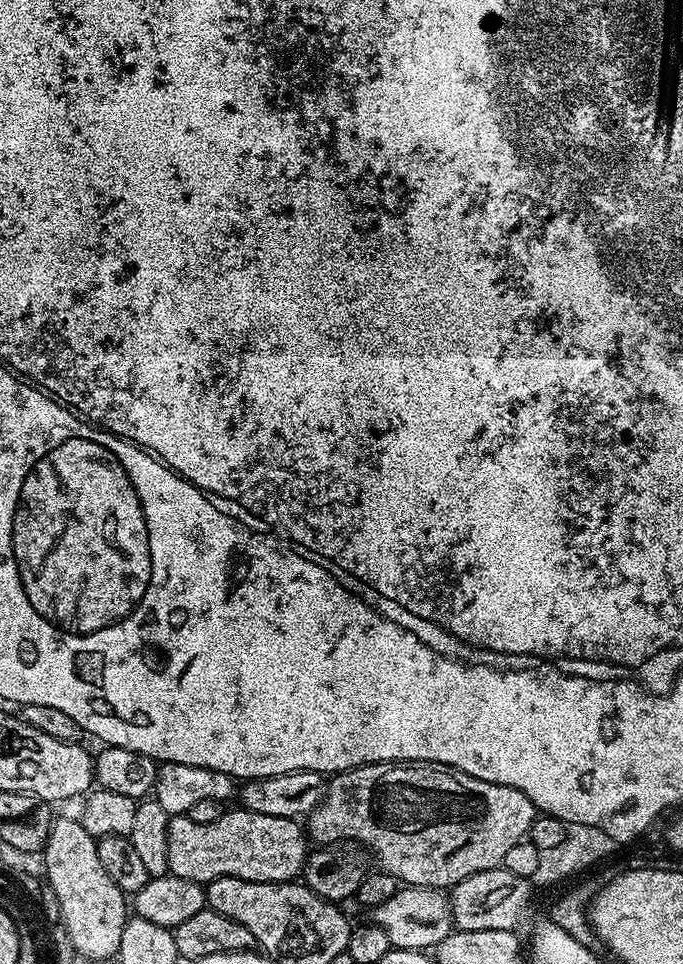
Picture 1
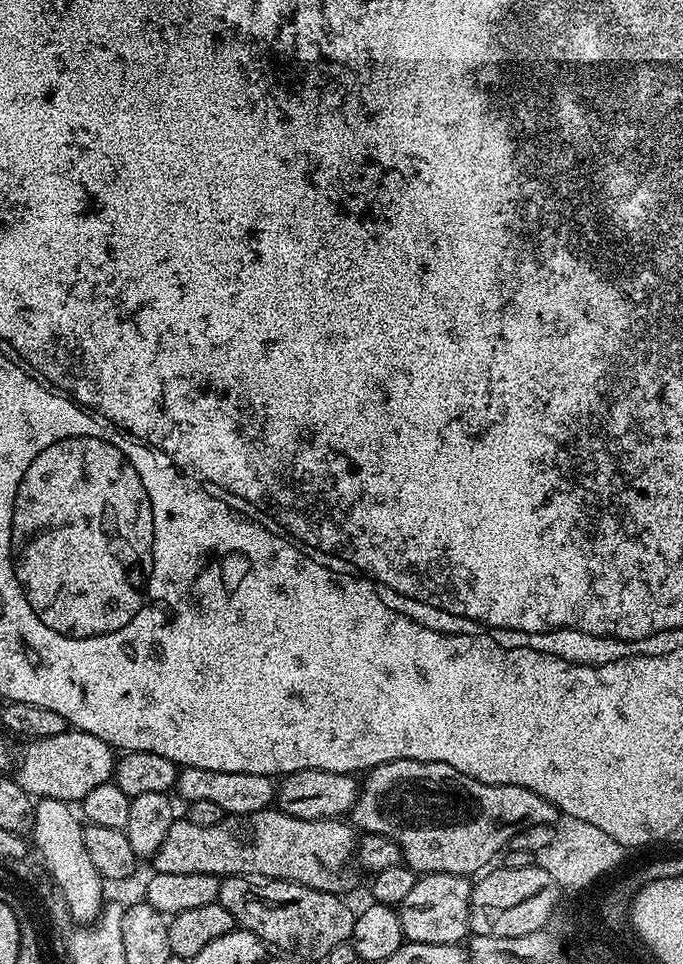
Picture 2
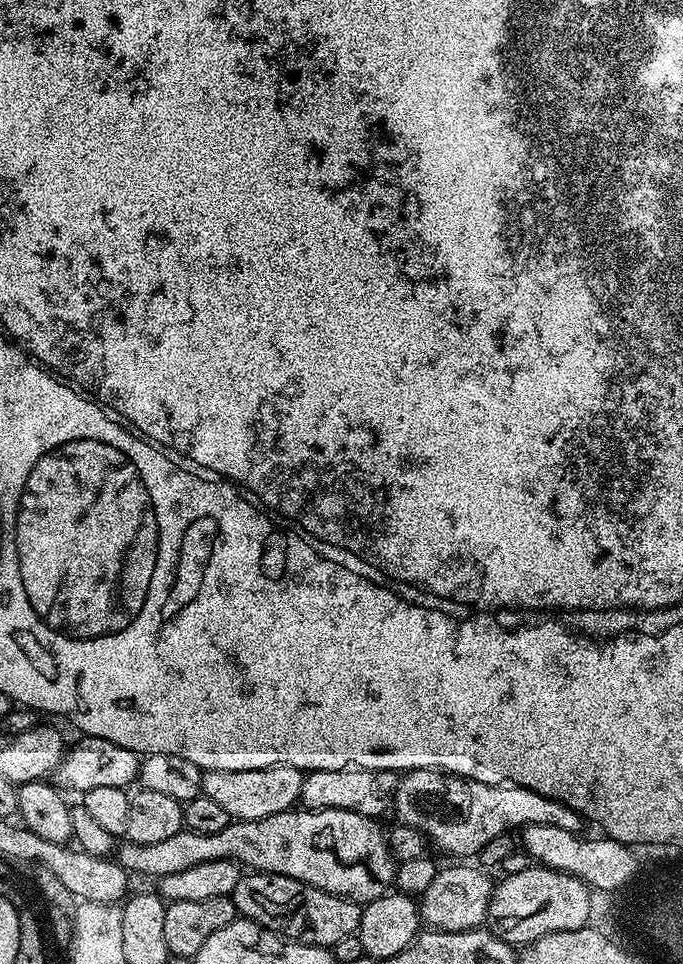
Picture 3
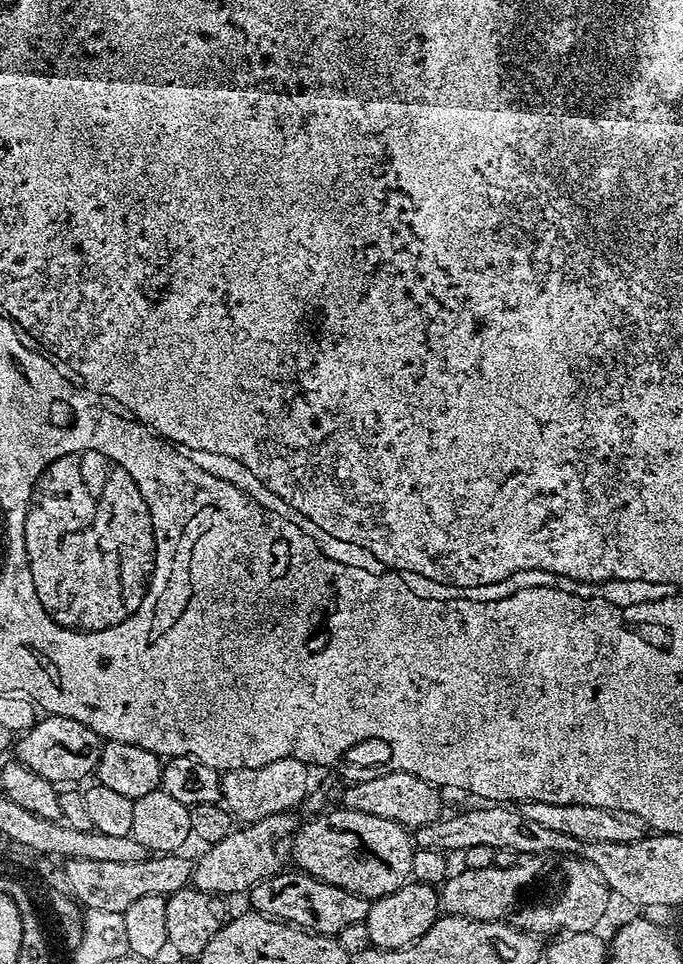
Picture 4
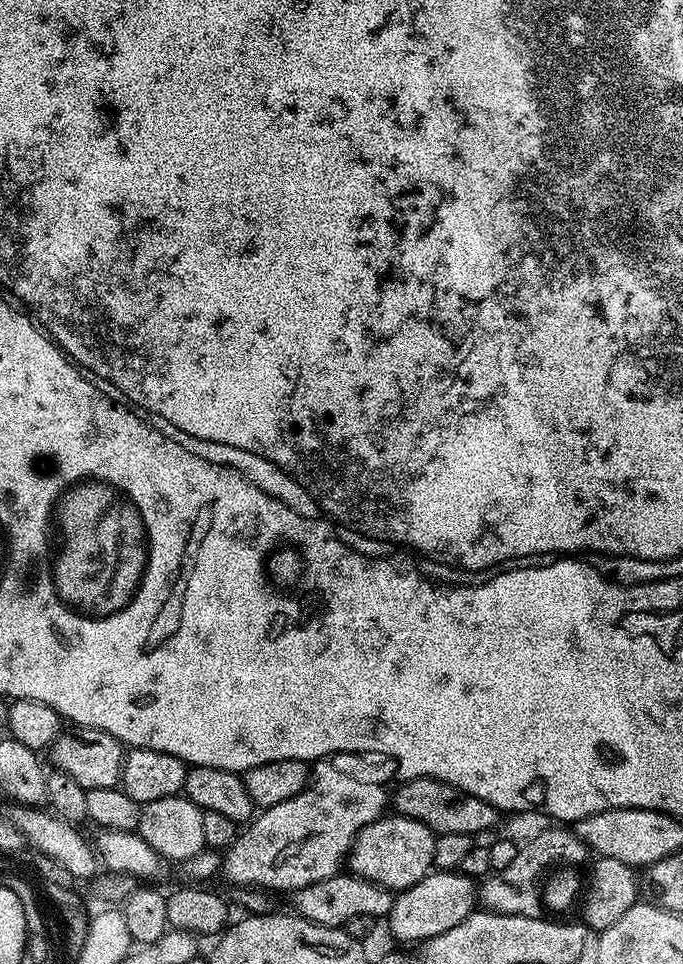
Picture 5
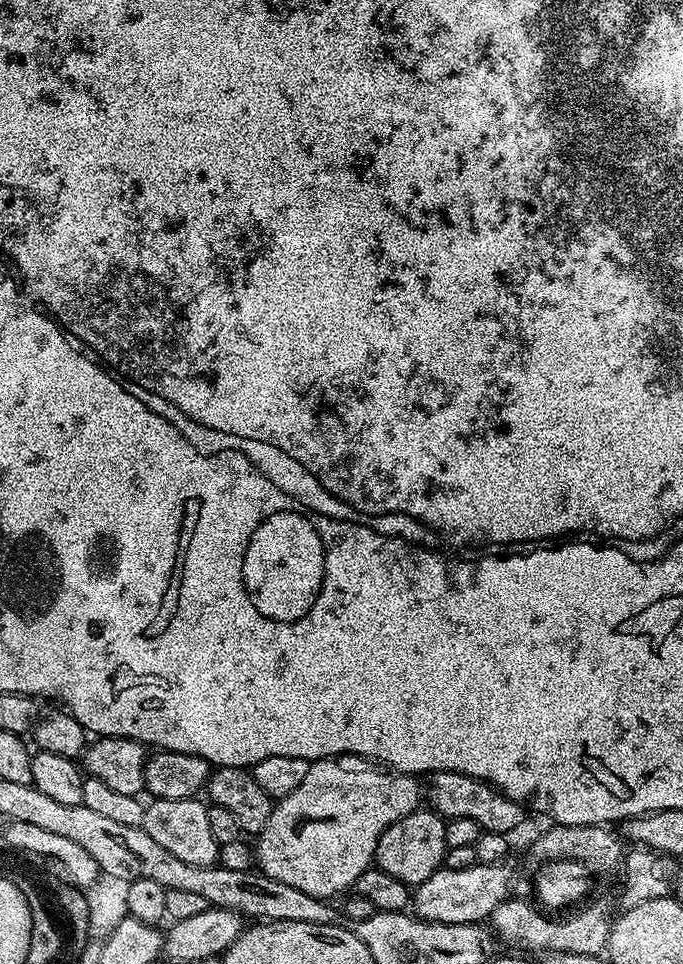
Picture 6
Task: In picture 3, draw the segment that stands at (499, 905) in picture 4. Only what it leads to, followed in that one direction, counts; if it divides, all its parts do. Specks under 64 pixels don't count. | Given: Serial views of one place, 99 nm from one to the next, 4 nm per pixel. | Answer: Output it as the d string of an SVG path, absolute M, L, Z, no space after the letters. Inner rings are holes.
M456 862L453 868L441 867L434 882L418 897L421 921L438 932L465 932L479 928L488 919L494 880L483 867L467 868L467 863Z

